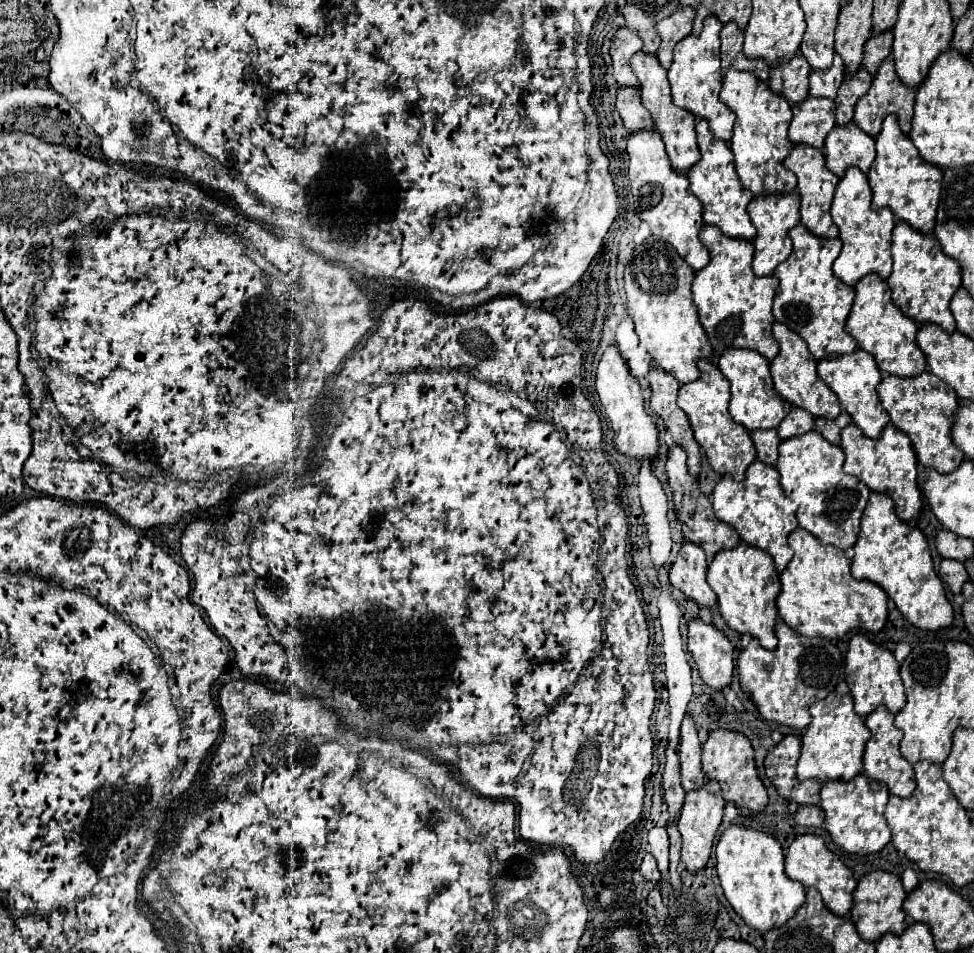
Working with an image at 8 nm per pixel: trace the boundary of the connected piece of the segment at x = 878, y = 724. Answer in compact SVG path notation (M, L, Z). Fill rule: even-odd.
M878 707L876 711L872 711L866 717L866 727L872 731L872 737L866 743L866 751L864 751L864 775L870 779L878 779L878 781L886 783L890 787L892 795L908 797L916 789L914 769L900 753L898 743L902 739L902 731L894 727L894 715L886 707Z

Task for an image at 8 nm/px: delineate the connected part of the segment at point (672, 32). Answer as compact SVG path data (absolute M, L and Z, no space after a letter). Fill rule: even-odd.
M678 7L678 11L674 11L674 15L662 19L662 23L658 23L658 33L662 37L662 43L660 43L660 49L656 51L656 57L664 69L668 69L672 65L674 45L680 39L684 39L686 35L690 35L692 21L694 21L694 9Z

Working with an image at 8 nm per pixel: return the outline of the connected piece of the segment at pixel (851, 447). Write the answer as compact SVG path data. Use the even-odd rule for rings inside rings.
M854 423L846 425L840 433L842 441L840 447L844 449L846 461L844 461L844 471L850 475L856 475L860 481L864 481L872 491L886 493L888 497L894 499L896 505L896 515L902 521L914 521L920 515L922 499L920 499L920 489L916 485L916 467L918 459L912 451L910 439L898 431L894 425L884 427L878 439L866 437Z

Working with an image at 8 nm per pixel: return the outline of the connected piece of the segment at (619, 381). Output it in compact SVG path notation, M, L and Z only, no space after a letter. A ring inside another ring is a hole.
M608 345L608 349L602 353L596 371L596 391L614 429L614 445L618 447L618 451L634 459L654 459L658 451L658 429L654 419L644 409L642 385L632 375L618 345Z

